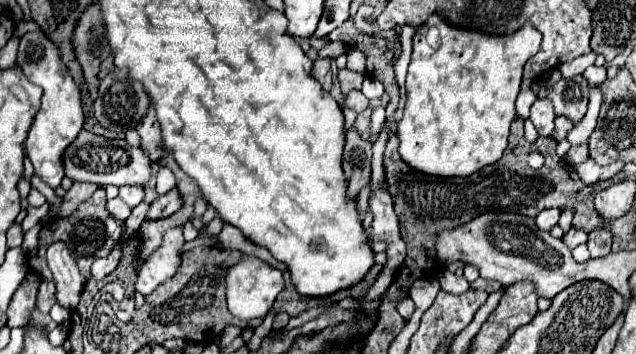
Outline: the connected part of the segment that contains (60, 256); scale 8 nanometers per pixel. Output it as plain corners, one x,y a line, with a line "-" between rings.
53,242
47,248
47,264
57,284
57,302
63,308
73,310
79,304
79,296
85,280
81,278
73,256
63,242

